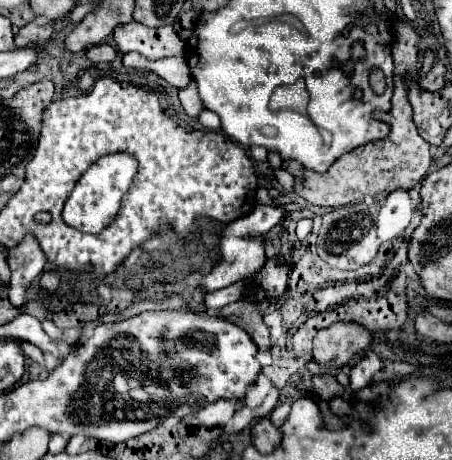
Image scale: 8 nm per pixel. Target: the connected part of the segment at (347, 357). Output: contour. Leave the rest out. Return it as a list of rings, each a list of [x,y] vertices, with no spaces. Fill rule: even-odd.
[[[337,320],[313,338],[313,358],[333,362],[335,368],[349,364],[357,354],[365,354],[373,342],[373,332],[355,320]]]

